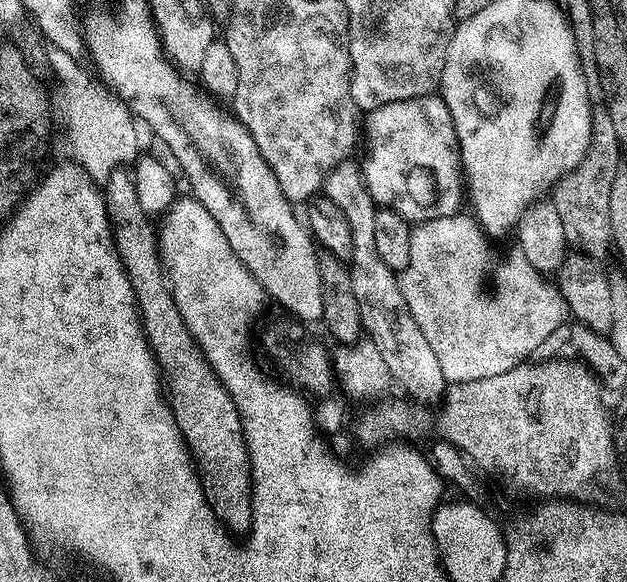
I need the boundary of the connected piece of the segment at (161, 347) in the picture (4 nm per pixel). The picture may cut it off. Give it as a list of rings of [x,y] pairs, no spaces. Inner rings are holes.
[[[124,168],[116,170],[103,186],[103,192],[114,245],[130,277],[144,335],[159,363],[175,425],[202,472],[211,476],[212,483],[218,488],[212,490],[211,501],[220,518],[227,521],[228,528],[244,532],[251,526],[250,463],[239,414],[176,307],[159,259],[157,231],[137,199],[132,174]]]

